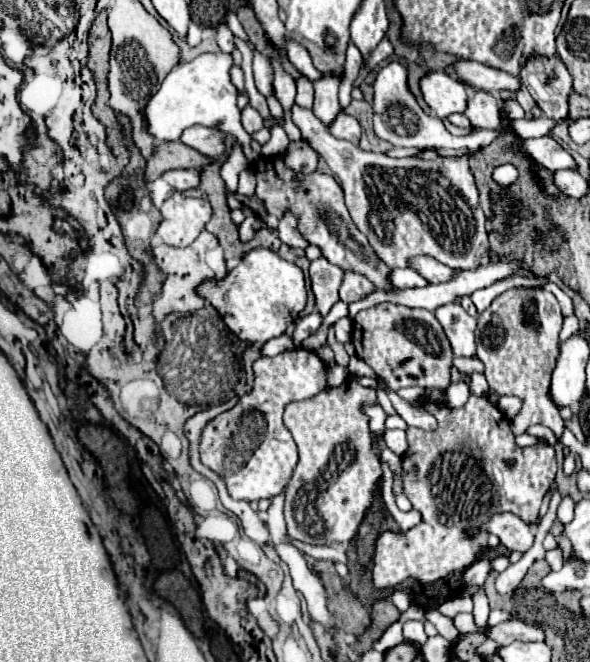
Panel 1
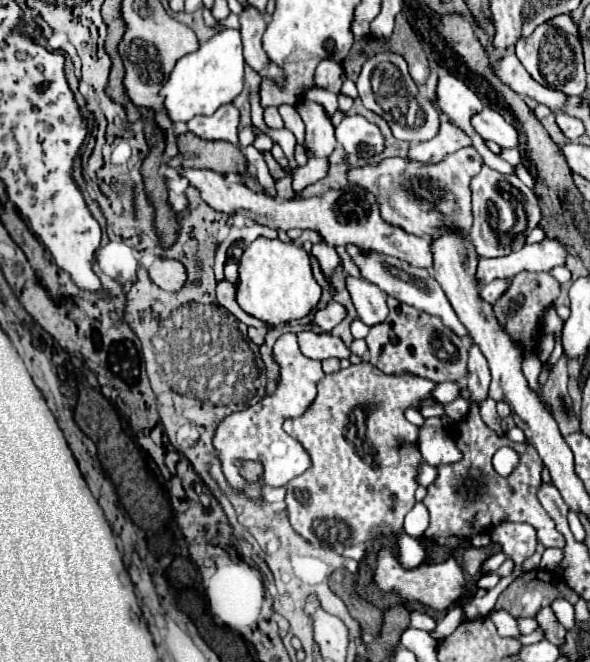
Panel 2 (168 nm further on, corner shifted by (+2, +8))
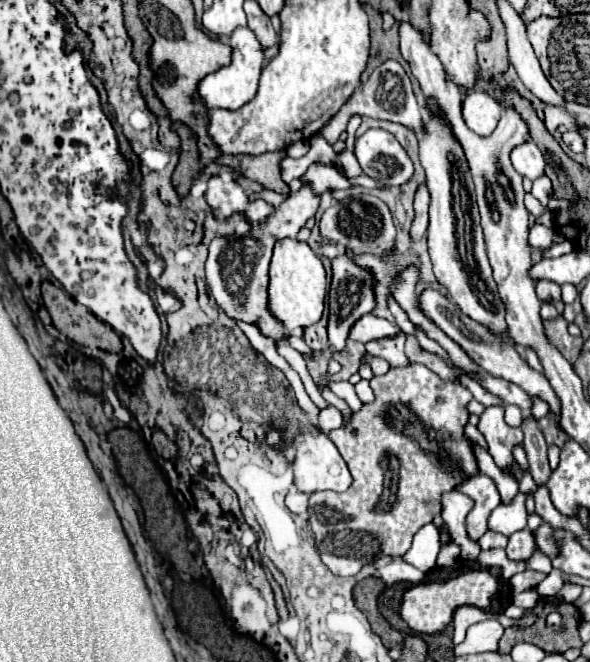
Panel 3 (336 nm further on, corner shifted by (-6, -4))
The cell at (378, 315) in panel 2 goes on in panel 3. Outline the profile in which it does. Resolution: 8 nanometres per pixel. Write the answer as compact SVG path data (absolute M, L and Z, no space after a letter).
M392 336L392 340L370 340L366 344L366 350L372 356L380 356L390 362L390 368L408 366L408 360L404 356L404 340L406 336Z

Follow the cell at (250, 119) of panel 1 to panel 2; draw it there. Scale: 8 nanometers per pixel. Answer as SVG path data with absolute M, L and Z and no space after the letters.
M256 128L256 134L258 134L258 136L256 136L256 142L254 142L254 148L256 148L258 152L262 152L262 154L264 154L264 152L272 152L274 140L272 140L270 136L266 136L266 134L264 134L262 130L258 130L258 128Z

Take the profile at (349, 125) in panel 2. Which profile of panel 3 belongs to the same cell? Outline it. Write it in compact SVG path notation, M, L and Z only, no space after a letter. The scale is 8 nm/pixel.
M368 130L356 138L354 154L362 172L380 184L400 186L408 182L414 172L412 160L398 140L386 130Z

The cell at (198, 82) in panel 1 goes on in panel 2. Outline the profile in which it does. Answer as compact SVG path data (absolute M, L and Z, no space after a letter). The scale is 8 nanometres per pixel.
M226 28L218 32L208 42L200 44L200 48L178 60L168 82L162 88L164 106L174 124L188 122L196 114L214 114L220 106L232 102L244 88L244 58L242 58L242 42L240 32Z

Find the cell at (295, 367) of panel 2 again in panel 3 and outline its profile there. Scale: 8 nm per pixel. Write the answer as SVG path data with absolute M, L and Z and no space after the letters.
M328 406L328 408L322 408L320 414L318 414L318 420L316 420L318 434L314 434L314 432L298 432L294 438L284 438L280 428L272 428L272 430L266 432L264 444L268 448L272 448L276 452L282 452L284 446L288 446L288 448L294 450L292 472L294 472L294 486L300 492L306 492L306 494L318 492L318 490L336 490L336 492L342 492L342 490L346 490L352 484L352 476L348 472L348 466L346 466L344 458L340 456L338 448L326 436L326 432L330 432L332 428L338 428L342 424L342 420L344 420L342 412L336 406Z

